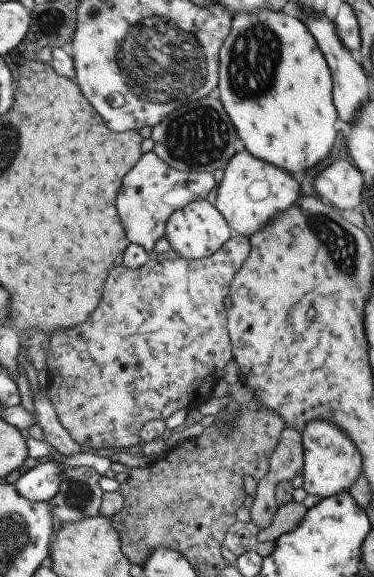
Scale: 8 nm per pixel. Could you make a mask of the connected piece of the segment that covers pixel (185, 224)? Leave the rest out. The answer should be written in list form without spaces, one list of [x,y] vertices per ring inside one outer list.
[[[196,200],[188,205],[177,209],[170,214],[165,223],[165,234],[172,251],[180,258],[187,260],[199,260],[208,257],[218,251],[222,244],[232,235],[225,219],[218,213],[218,210],[206,202]]]

